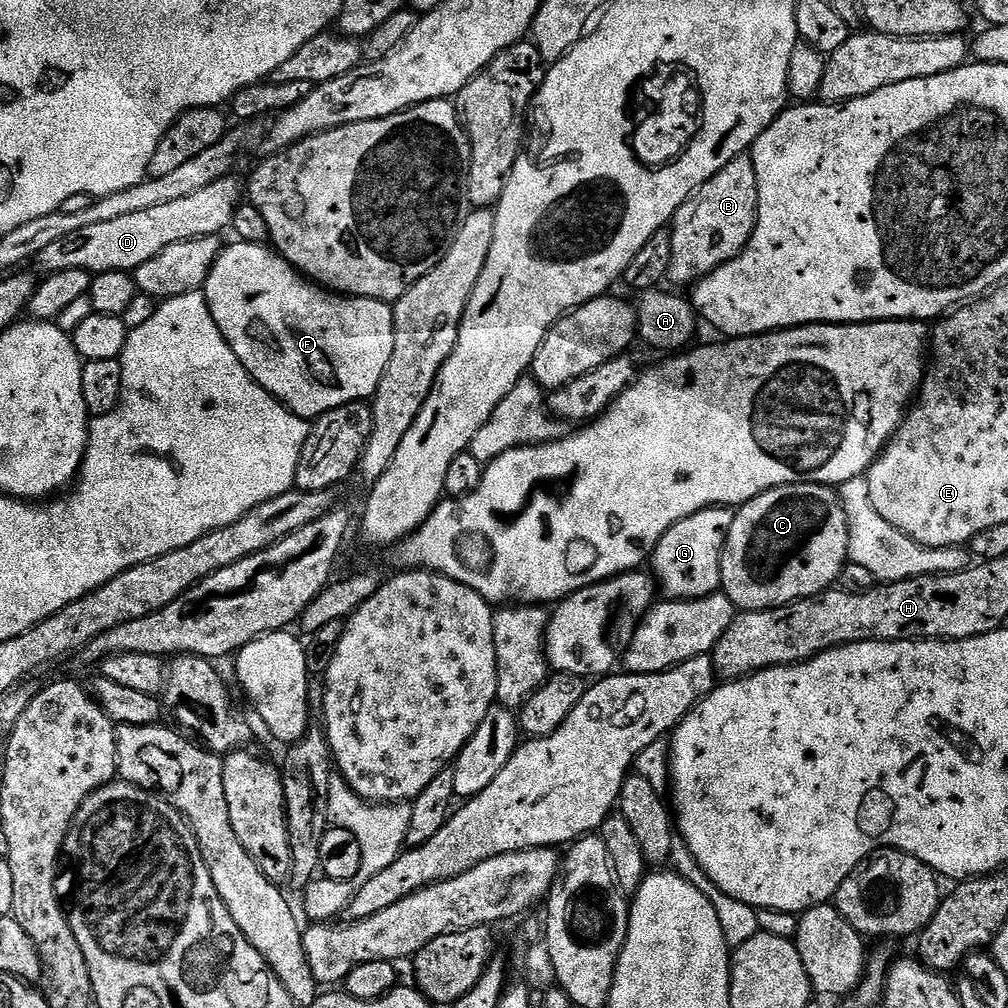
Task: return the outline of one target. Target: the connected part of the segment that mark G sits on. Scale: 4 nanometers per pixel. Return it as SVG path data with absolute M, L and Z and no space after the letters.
M731 507L707 508L698 514L690 514L682 522L675 524L658 542L650 557L651 575L655 583L670 600L701 600L721 591L720 563L724 553L724 543L730 534L736 512Z

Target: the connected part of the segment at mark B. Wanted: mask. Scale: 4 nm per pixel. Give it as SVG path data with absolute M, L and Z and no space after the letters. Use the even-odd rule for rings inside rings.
M751 155L734 158L714 178L710 178L670 221L672 253L668 280L676 284L695 285L718 266L730 262L748 244L756 225L760 177L754 170Z

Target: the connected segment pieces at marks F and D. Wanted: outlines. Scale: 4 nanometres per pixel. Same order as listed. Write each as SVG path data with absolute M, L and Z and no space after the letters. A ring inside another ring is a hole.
M232 242L229 248L227 245L221 251L202 291L210 306L210 314L214 322L218 322L218 330L222 330L222 338L226 338L230 350L238 354L238 362L242 362L242 366L252 376L252 380L258 382L260 388L266 389L274 399L286 405L296 416L312 422L338 406L364 402L376 395L376 388L382 382L382 374L386 374L386 366L390 366L390 354L394 354L394 318L391 303L383 300L367 300L364 296L345 296L322 288L319 284L309 280L303 272L298 271L293 264L289 264L279 252L271 247L243 242Z
M235 175L224 176L218 182L210 182L210 186L202 186L202 190L194 194L186 194L186 198L177 198L174 202L165 202L150 210L126 214L126 218L82 226L82 230L74 230L74 234L66 234L66 238L58 238L58 242L46 246L46 250L39 254L38 264L48 274L62 270L82 270L93 274L135 273L142 262L150 262L150 258L154 258L154 254L162 254L166 246L174 246L199 236L220 236L223 228L231 229L236 208L242 202L242 184L236 179Z

